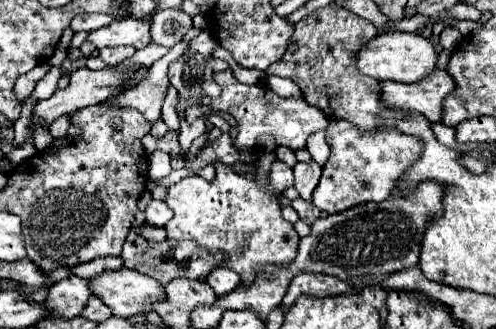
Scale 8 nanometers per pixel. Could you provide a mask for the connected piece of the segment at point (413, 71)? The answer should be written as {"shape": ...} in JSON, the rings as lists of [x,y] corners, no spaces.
{"shape":[[[382,32],[372,38],[368,44],[360,48],[356,54],[356,66],[362,74],[372,76],[376,80],[396,80],[396,82],[416,82],[422,76],[430,74],[436,68],[438,52],[432,42],[420,34],[406,34],[406,32]]]}

